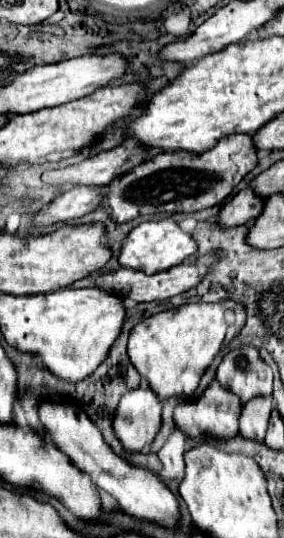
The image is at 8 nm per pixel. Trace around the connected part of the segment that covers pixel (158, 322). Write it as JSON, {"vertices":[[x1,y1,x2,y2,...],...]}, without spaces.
{"vertices":[[193,303,169,309,137,323,129,335,129,359,149,387,161,397,193,395,215,355,229,345,245,323,239,303]]}

